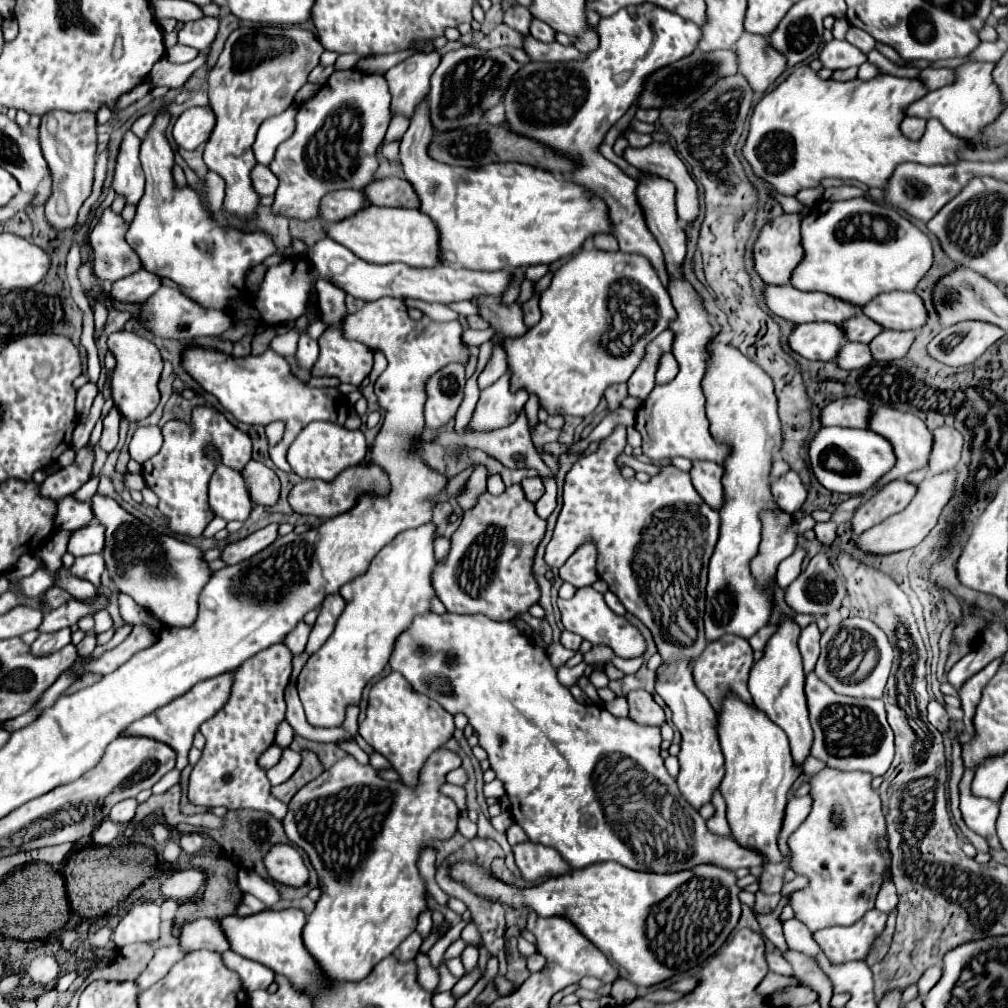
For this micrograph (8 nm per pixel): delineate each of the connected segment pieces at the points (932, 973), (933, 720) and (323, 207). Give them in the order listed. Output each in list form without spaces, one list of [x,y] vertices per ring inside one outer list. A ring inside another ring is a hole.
[[[931,967],[931,969],[927,969],[927,971],[923,973],[923,977],[921,977],[919,983],[917,983],[921,997],[925,997],[925,995],[931,991],[931,987],[935,987],[935,983],[941,979],[941,973],[943,973],[941,967]]]
[[[931,701],[929,703],[929,707],[927,707],[927,719],[929,719],[929,723],[937,729],[937,731],[941,731],[941,733],[945,733],[947,731],[947,727],[949,727],[949,717],[947,717],[947,713],[945,713],[945,709],[937,703],[937,701]]]
[[[339,189],[331,195],[325,195],[319,205],[319,217],[323,223],[337,223],[353,213],[357,213],[365,205],[363,191],[359,189]]]

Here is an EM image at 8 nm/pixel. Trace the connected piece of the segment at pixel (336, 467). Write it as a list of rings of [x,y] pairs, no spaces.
[[[315,421],[309,423],[291,443],[287,461],[301,479],[323,479],[333,481],[343,469],[351,465],[359,465],[367,457],[367,441],[361,431],[349,431],[345,427],[339,427],[335,423],[323,423]]]

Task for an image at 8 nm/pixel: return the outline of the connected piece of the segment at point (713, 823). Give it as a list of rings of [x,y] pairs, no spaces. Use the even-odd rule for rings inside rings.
[[[715,791],[711,803],[715,807],[715,815],[711,819],[707,819],[709,831],[715,831],[717,835],[723,835],[723,837],[731,837],[729,825],[727,825],[727,819],[725,819],[725,801],[723,801],[723,797],[721,797],[719,791]]]

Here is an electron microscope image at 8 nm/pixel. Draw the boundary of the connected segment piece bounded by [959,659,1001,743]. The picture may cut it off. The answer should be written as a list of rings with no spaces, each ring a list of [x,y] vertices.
[[[999,659],[991,661],[987,667],[983,667],[983,671],[975,673],[971,679],[967,679],[967,683],[963,683],[963,687],[959,689],[959,699],[961,699],[961,709],[963,709],[963,731],[959,735],[959,741],[965,743],[973,737],[973,715],[977,709],[977,703],[981,699],[981,691],[987,685],[987,681],[995,675],[997,667],[1001,665]]]

